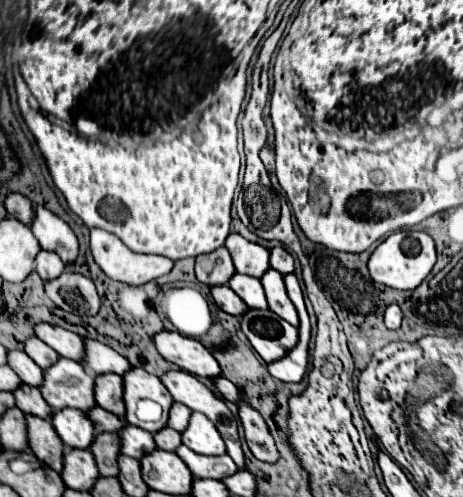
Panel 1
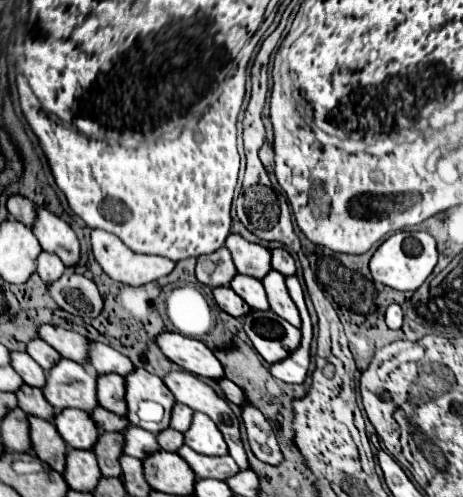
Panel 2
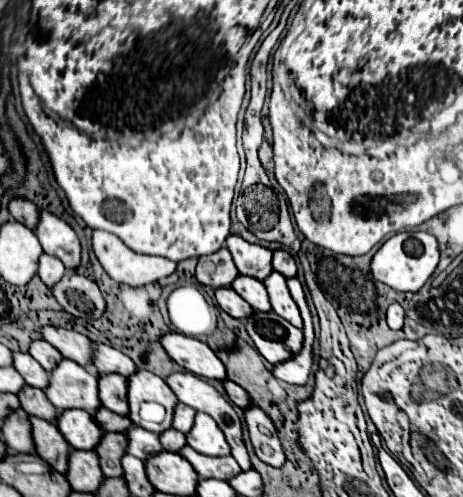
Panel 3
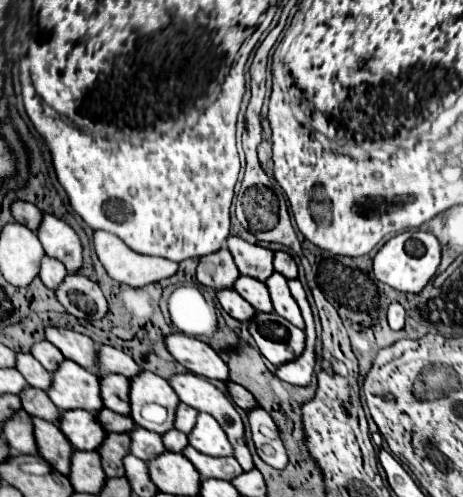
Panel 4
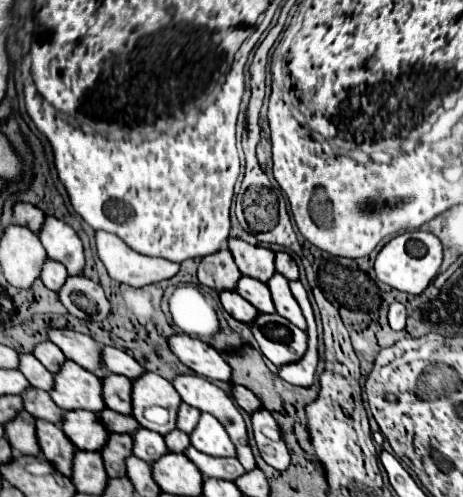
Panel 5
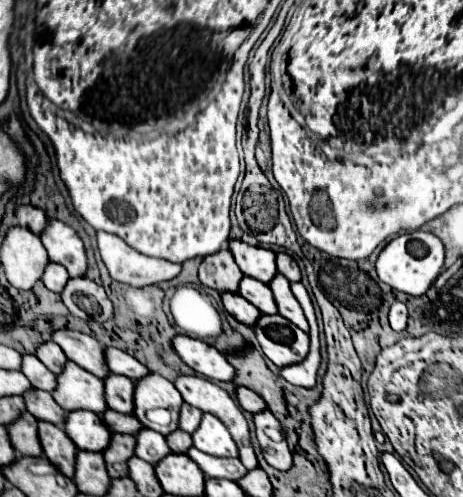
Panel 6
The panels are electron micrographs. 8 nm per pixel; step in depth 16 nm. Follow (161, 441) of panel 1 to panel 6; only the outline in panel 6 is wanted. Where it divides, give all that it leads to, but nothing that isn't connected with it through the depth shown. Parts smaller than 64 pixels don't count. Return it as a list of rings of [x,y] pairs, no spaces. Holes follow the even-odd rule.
[[[180,430],[170,432],[170,434],[166,436],[166,440],[168,440],[168,448],[170,448],[172,452],[186,452],[186,450],[192,446],[190,434],[188,434],[188,432],[180,432]]]

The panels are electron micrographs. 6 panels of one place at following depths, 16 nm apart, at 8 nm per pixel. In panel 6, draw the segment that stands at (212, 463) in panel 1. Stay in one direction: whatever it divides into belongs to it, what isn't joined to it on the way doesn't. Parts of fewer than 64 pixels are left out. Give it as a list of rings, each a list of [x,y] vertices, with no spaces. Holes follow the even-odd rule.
[[[188,448],[186,452],[198,468],[202,468],[206,478],[228,478],[228,480],[238,480],[240,476],[246,474],[246,468],[238,458],[216,458],[210,454],[204,454],[196,448]]]

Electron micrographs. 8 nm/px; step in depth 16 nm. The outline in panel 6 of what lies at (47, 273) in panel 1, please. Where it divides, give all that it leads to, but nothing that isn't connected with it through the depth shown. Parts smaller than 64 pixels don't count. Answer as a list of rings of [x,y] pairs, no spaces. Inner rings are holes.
[[[48,260],[48,264],[44,266],[44,276],[42,276],[44,286],[52,292],[60,292],[66,280],[68,280],[66,268],[62,268],[62,264],[52,264],[52,260]]]

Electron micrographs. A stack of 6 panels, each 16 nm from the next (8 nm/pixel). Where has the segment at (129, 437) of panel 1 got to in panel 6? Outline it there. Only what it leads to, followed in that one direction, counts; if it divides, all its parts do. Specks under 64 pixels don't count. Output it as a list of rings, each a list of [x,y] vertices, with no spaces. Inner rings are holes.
[[[142,428],[140,432],[136,432],[136,446],[134,446],[134,454],[140,456],[142,460],[156,464],[160,458],[164,458],[166,454],[170,454],[170,448],[166,444],[166,438],[154,430]]]

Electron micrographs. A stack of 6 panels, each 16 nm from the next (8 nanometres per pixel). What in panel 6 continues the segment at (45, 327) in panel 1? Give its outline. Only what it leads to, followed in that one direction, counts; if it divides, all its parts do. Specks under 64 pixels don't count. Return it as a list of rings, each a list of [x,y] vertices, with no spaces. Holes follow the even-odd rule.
[[[52,330],[50,336],[52,342],[64,350],[68,360],[76,362],[98,378],[106,378],[108,370],[104,364],[104,346],[96,338],[74,330]]]

